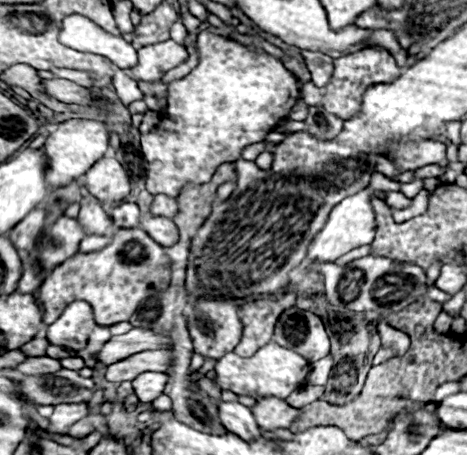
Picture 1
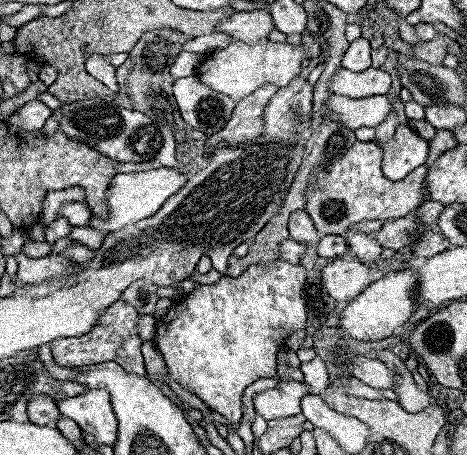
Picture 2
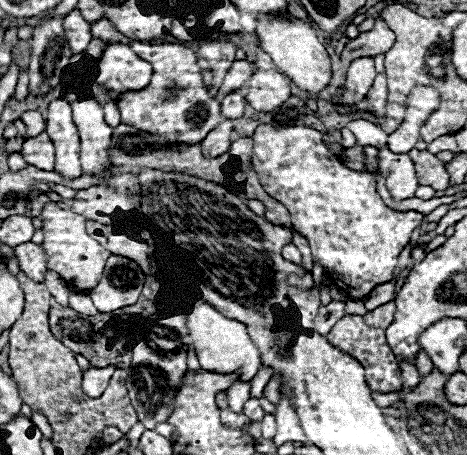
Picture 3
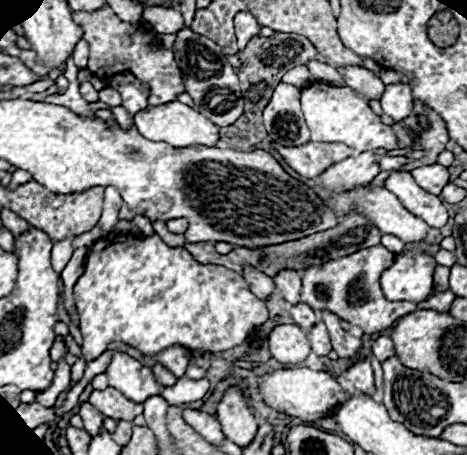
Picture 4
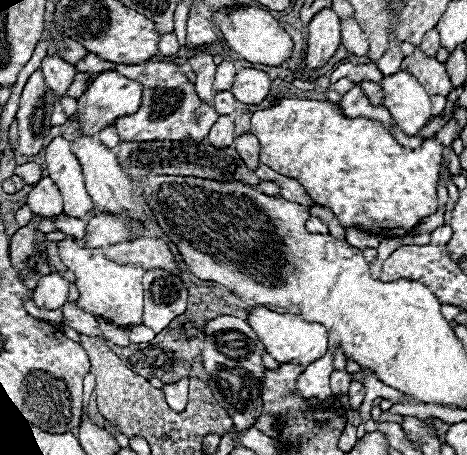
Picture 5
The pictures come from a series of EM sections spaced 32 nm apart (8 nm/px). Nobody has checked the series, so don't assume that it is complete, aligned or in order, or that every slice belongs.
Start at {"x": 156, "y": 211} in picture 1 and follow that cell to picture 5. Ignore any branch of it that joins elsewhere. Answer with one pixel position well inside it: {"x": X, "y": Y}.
{"x": 248, "y": 146}

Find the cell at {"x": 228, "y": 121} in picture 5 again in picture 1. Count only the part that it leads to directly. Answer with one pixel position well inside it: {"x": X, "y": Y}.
{"x": 163, "y": 231}

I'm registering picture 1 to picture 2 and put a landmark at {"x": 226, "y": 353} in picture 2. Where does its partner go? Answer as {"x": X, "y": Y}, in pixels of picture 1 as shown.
{"x": 221, "y": 91}

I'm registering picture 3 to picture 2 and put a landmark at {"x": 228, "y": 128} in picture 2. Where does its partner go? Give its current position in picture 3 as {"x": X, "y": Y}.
{"x": 135, "y": 257}

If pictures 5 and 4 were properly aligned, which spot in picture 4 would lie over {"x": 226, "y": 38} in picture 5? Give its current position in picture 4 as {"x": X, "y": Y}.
{"x": 333, "y": 378}

